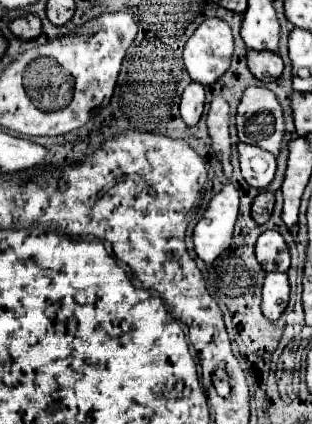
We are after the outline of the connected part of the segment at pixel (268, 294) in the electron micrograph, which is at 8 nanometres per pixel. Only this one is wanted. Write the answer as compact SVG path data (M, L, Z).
M267 273L263 281L263 301L261 311L267 319L279 319L289 301L289 281L287 273Z

